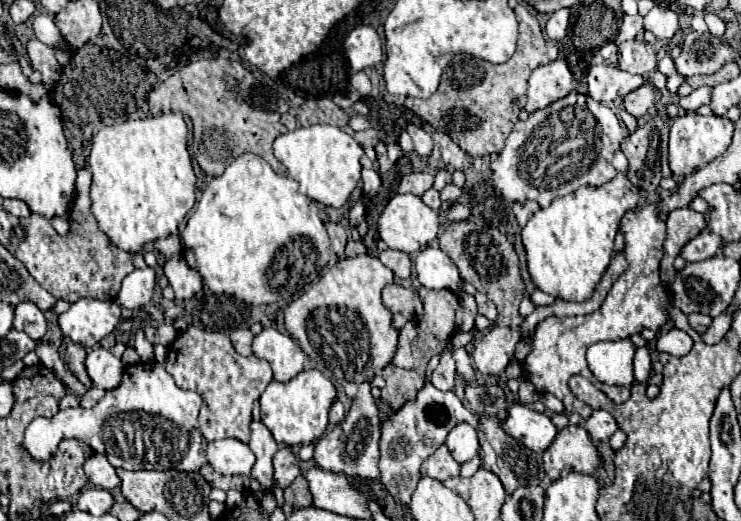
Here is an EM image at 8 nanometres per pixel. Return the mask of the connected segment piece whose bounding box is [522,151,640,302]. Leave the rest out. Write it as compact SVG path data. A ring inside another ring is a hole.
M621 151L614 154L612 165L617 171L616 178L612 178L608 184L600 188L580 188L574 194L556 198L548 208L542 208L536 212L528 224L522 228L522 244L526 250L526 262L528 262L528 274L530 280L536 284L538 290L560 298L568 302L584 302L592 296L596 284L600 282L602 274L606 272L610 258L614 254L614 236L620 226L622 216L628 210L634 210L640 202L640 190L628 180L628 161Z

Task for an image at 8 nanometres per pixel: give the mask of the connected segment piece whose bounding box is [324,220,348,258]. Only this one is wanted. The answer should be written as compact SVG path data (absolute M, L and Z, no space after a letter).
M324 220L324 226L326 226L328 236L330 236L330 248L332 248L332 252L338 258L344 258L344 246L346 246L346 240L348 240L346 230L340 224L334 224L330 220Z

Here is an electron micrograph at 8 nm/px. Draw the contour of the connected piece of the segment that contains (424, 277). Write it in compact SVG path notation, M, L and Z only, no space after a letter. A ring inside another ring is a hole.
M428 246L424 248L418 256L416 256L416 272L418 272L418 280L424 288L432 288L432 290L460 290L464 288L468 294L474 294L476 288L468 282L462 282L460 272L456 268L456 264L450 260L448 254L444 254L440 248L436 246Z

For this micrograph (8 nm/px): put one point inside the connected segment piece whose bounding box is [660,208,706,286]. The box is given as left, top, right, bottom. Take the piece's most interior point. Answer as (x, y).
(684, 224)

